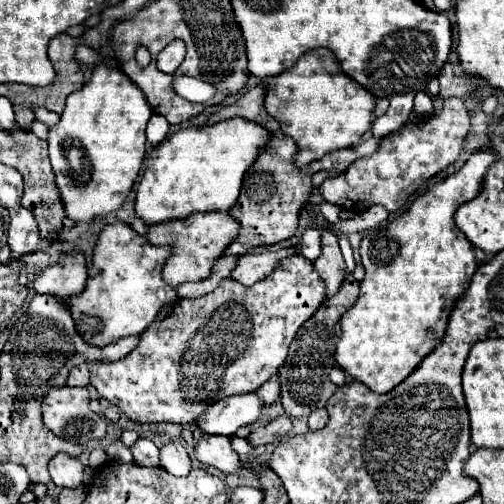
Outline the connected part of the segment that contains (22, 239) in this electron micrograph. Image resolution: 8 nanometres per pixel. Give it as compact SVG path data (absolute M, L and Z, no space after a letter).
M23 207L17 211L11 211L9 215L11 215L11 225L7 233L7 245L11 249L11 261L17 261L19 257L27 253L37 251L39 229L37 229L33 213Z

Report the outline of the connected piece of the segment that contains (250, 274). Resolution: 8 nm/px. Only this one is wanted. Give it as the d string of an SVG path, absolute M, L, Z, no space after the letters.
M295 246L279 249L279 251L267 251L267 253L245 253L237 259L235 269L231 271L231 279L243 283L245 287L255 285L259 279L267 277L273 267L277 267L285 257L301 253Z

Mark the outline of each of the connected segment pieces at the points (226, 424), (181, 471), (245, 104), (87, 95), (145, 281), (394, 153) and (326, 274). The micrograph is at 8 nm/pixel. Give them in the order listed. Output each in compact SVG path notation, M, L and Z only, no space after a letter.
M243 393L209 405L205 413L197 417L195 423L205 435L231 437L239 427L257 421L261 411L263 401L255 393Z
M169 443L161 449L161 467L175 475L185 477L191 471L191 459L187 455L187 449L181 443Z
M257 85L255 89L247 91L237 103L223 107L217 113L213 113L207 119L207 125L215 125L219 121L233 119L237 115L237 117L243 117L247 121L253 121L253 123L265 127L269 133L275 135L275 133L279 133L279 123L273 117L267 115L267 111L263 107L263 99L265 99L265 89L263 89L263 85Z
M97 63L93 77L67 99L67 107L61 115L61 121L49 129L49 159L57 177L57 187L61 191L65 213L69 219L81 223L95 219L99 215L111 213L121 207L127 193L131 191L139 169L145 157L145 127L151 119L153 111L145 99L145 95L137 89L137 85L125 77L117 65L113 63Z
M121 221L107 225L101 231L93 251L93 265L89 269L85 291L69 299L77 333L85 339L85 343L105 347L121 337L139 335L151 325L165 305L177 299L177 291L161 277L161 269L169 255L169 247L149 245L145 237L137 235Z
M457 97L445 99L439 113L419 117L415 123L405 123L397 131L381 139L377 151L369 157L361 157L349 165L341 177L329 177L321 183L321 195L329 203L341 209L361 213L371 205L383 205L387 211L397 213L405 207L407 199L421 189L423 183L447 169L459 159L463 141L469 133L469 111Z
M321 231L321 255L313 265L317 273L321 273L321 279L327 285L327 293L335 295L347 273L339 243L337 243L337 235L329 231Z

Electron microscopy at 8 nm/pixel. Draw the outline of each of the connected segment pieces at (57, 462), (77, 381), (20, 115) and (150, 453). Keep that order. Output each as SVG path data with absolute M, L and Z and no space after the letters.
M59 453L49 463L49 473L57 487L79 487L83 485L83 463L77 457Z
M81 363L69 371L67 385L69 387L87 387L89 385L89 369L85 363Z
M13 105L13 111L15 111L15 121L19 125L23 125L25 129L31 129L31 123L35 121L33 111L29 107L21 107L21 105Z
M139 437L135 441L135 445L131 447L131 453L133 453L133 461L137 465L143 465L143 467L157 467L159 465L159 449L155 447L153 441L149 441L145 437Z

